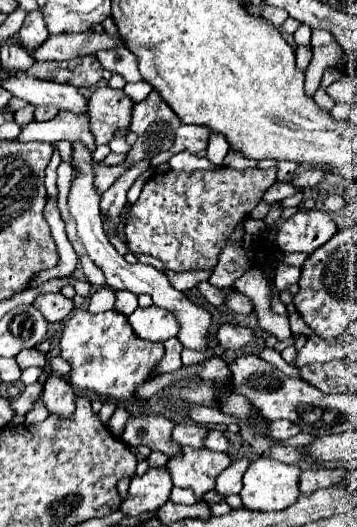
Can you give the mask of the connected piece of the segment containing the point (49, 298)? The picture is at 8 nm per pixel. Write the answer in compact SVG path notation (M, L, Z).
M45 293L33 301L33 307L41 311L41 315L49 323L57 323L63 321L73 311L73 301L63 297L61 293Z

